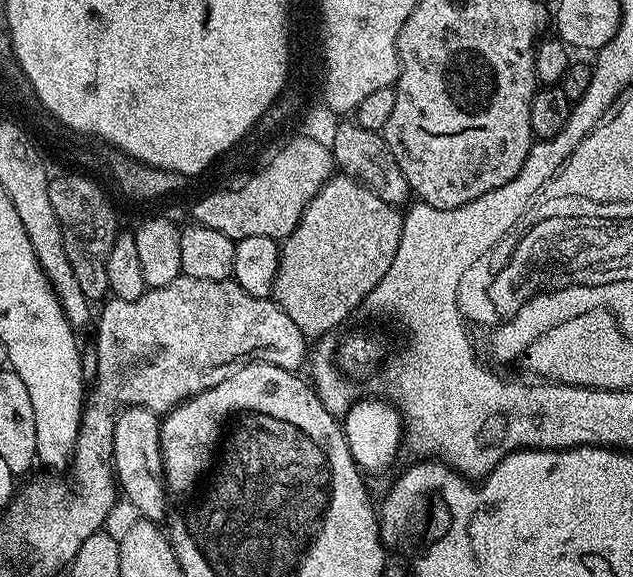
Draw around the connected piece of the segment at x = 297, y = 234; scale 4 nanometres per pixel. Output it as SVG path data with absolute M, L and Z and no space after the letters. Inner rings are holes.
M343 173L333 174L310 201L310 205L306 205L294 233L283 240L271 298L284 310L286 317L290 317L290 321L302 329L305 337L327 336L332 333L328 331L342 326L351 317L352 311L362 307L374 285L386 277L386 269L390 269L394 253L398 253L398 241L402 241L403 224L403 214L382 201L382 197L370 193L366 185Z

